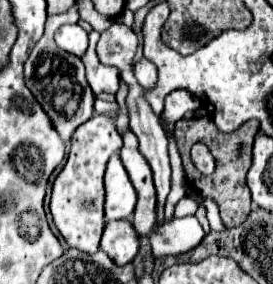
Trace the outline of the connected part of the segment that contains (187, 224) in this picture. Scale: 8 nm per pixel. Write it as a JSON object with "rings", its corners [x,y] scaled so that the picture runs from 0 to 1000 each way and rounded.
{"rings":[[[689,757],[579,792],[542,835],[557,856],[564,905],[601,905],[601,898],[652,898],[711,877],[740,849],[747,806],[733,799],[711,757]]]}

